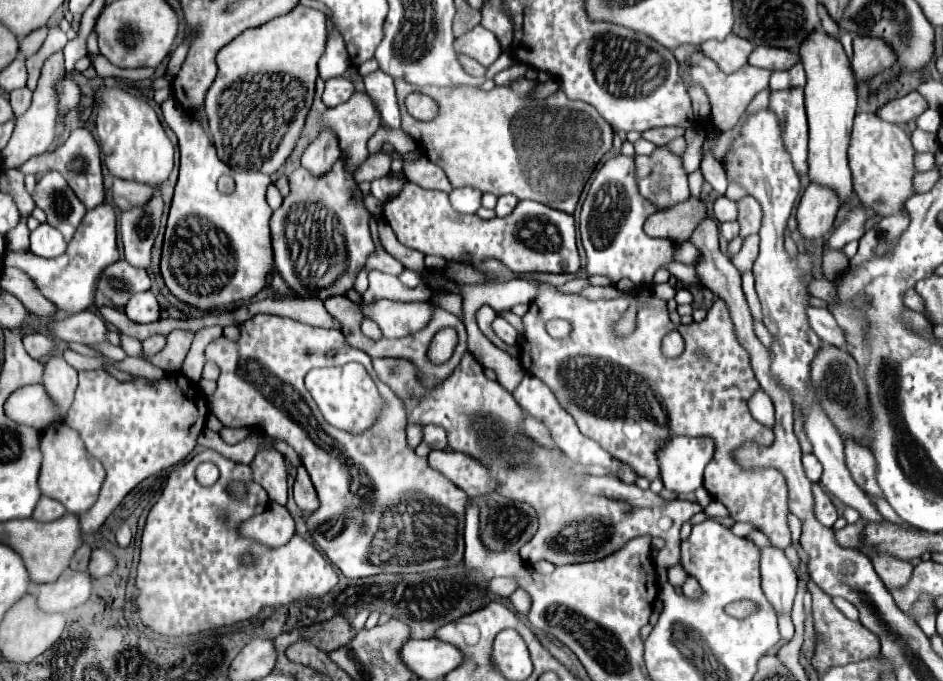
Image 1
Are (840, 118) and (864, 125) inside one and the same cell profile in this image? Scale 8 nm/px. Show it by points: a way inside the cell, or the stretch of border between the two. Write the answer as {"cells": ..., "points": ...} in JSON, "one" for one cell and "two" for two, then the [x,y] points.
{"cells":"two","points":[[853,194],[853,183],[848,163],[847,150],[849,147],[849,138],[851,137],[851,132],[853,129],[853,122],[858,113]]}

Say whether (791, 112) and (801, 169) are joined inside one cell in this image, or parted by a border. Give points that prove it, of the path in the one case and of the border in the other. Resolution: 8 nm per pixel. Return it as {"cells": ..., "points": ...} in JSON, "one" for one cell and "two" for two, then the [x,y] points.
{"cells":"one","points":[[803,136],[801,167]]}

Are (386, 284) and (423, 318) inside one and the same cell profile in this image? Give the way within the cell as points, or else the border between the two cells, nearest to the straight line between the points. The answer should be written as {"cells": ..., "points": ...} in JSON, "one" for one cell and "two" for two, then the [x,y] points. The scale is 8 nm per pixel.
{"cells":"two","points":[[363,302],[370,307],[371,304],[375,304],[375,302],[379,300],[390,300],[397,302],[418,302],[425,301],[426,299],[434,299]]}

